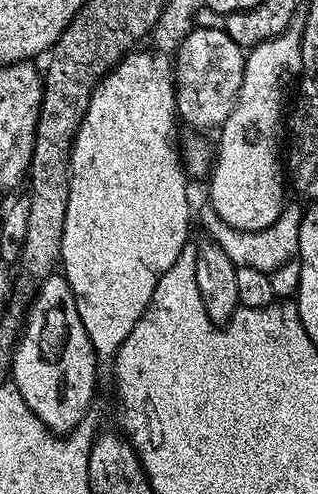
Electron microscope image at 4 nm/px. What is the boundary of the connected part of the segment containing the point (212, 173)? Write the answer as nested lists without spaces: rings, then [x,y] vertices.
[[[298,29],[286,31],[272,41],[249,48],[244,65],[244,81],[232,113],[224,120],[217,132],[218,145],[209,170],[210,181],[209,206],[228,225],[237,231],[262,230],[268,228],[280,217],[284,208],[282,198],[286,195],[287,184],[284,182],[284,147],[278,142],[284,139],[284,112],[288,107],[286,94],[291,94],[296,80],[302,73],[302,32]]]

